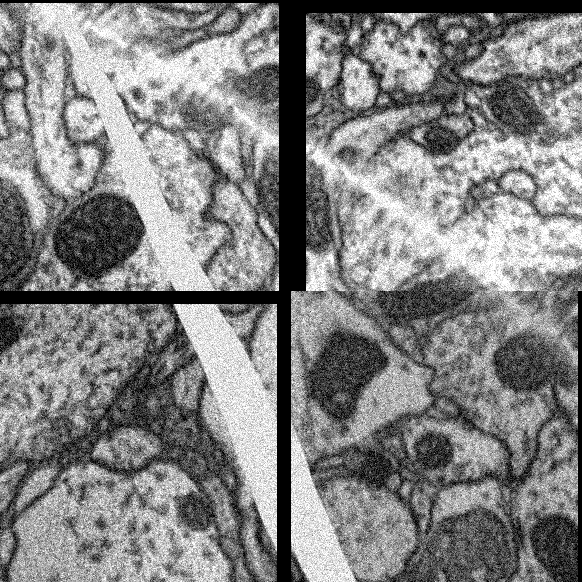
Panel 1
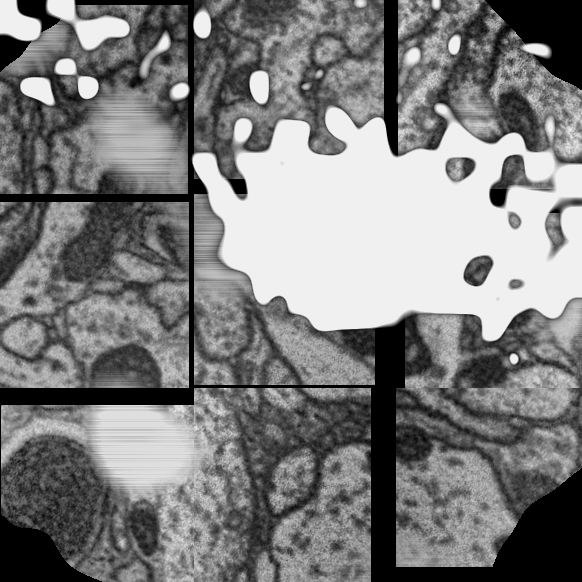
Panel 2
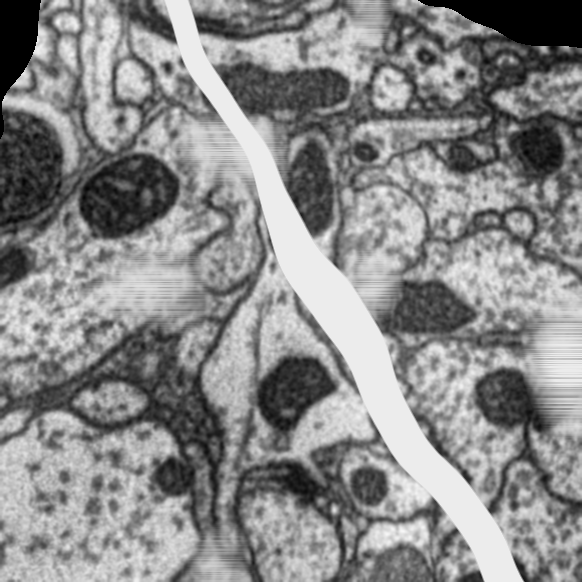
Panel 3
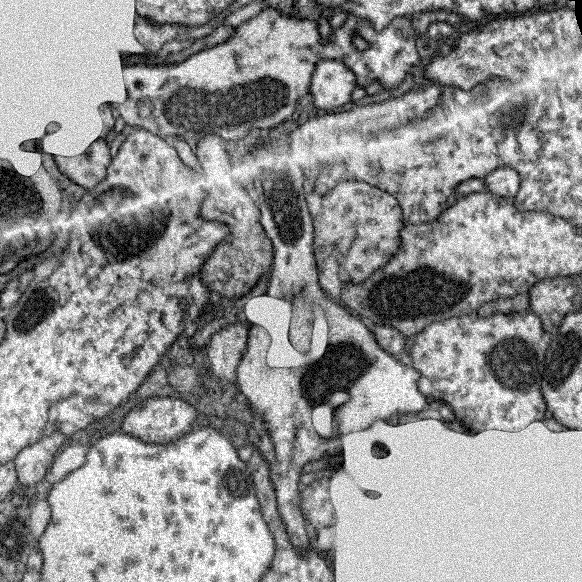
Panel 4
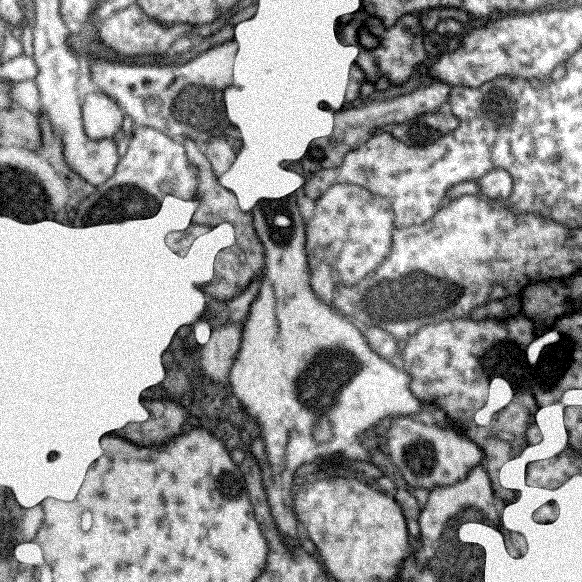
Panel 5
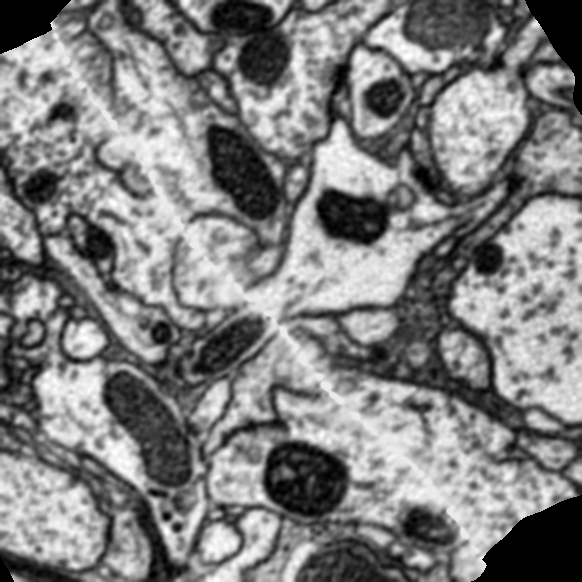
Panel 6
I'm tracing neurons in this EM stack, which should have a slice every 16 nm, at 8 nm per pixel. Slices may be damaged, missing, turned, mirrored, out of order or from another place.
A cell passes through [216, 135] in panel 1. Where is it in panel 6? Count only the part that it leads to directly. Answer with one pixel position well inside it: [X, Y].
[211, 406]

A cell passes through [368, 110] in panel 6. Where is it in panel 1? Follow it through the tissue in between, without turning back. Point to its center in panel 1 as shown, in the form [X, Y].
[449, 451]

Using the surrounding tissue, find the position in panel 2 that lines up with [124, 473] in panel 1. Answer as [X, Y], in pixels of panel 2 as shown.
[310, 496]

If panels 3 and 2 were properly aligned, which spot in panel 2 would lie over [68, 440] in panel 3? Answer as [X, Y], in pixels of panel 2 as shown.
[306, 529]

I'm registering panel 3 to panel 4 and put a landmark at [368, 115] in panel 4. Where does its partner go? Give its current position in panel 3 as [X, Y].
[424, 125]

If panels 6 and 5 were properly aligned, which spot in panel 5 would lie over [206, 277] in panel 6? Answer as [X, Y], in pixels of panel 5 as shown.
[346, 214]

